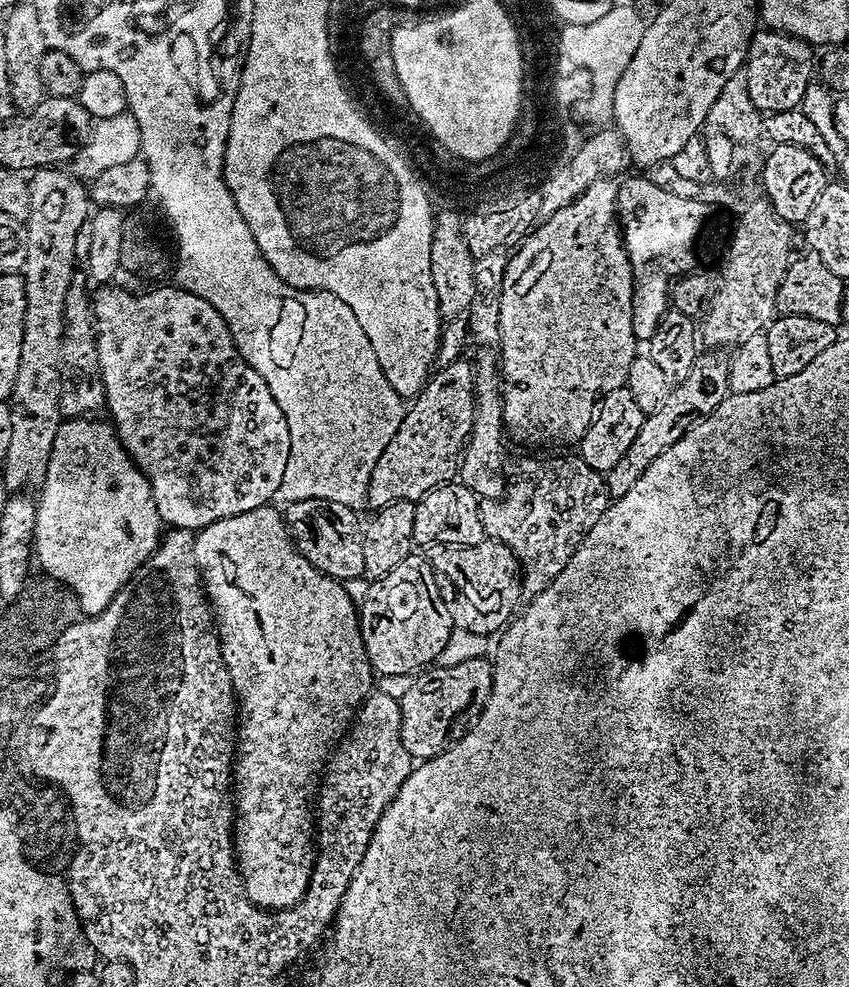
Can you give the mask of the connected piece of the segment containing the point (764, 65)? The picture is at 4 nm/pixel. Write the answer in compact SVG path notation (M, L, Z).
M757 30L748 47L748 58L744 61L743 72L746 74L746 86L750 89L750 102L762 114L781 112L801 107L804 95L814 80L813 45L802 38L791 36L789 32Z

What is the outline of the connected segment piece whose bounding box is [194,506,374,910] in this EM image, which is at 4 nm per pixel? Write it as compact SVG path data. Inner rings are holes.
M272 506L246 510L246 514L234 514L234 518L222 518L196 532L194 558L200 571L202 587L210 601L216 627L220 633L220 649L224 664L232 679L238 705L238 739L234 757L234 851L240 877L244 879L246 894L260 908L291 910L305 899L312 877L314 859L314 808L313 800L318 792L318 777L334 745L344 737L360 703L374 688L374 673L364 643L360 637L358 608L349 598L345 585L322 574L292 544L283 515Z

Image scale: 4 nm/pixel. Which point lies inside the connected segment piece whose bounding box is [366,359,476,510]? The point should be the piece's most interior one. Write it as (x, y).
(425, 452)

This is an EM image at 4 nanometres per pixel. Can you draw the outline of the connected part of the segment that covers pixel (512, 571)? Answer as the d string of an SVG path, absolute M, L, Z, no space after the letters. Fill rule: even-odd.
M486 538L478 542L478 546L465 548L447 548L444 544L430 544L426 548L426 559L443 579L445 576L464 595L464 600L468 603L452 608L452 623L455 627L491 637L513 619L521 603L520 596L522 597L520 563L502 542Z

